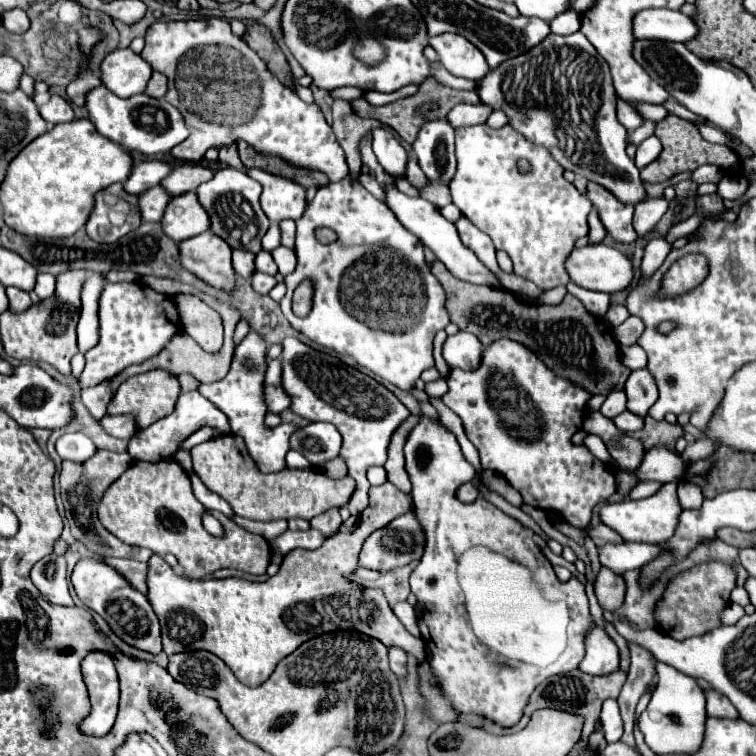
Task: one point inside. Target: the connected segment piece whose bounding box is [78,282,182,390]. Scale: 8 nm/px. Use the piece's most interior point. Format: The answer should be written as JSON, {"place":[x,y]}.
{"place":[136,322]}

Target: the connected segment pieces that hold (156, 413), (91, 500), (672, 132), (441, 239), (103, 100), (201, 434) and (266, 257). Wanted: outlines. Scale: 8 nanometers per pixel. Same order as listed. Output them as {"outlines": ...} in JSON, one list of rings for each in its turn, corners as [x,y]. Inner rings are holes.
{"outlines":[[[[152,370],[152,372],[144,372],[140,376],[134,376],[130,380],[126,380],[116,396],[112,398],[112,402],[108,404],[108,414],[134,414],[138,428],[146,428],[148,424],[168,416],[174,410],[174,404],[180,396],[180,382],[174,374],[166,372],[166,370]]],[[[96,450],[94,456],[90,456],[84,464],[76,462],[64,462],[62,472],[60,472],[60,486],[62,486],[62,502],[66,508],[66,518],[72,528],[72,536],[82,542],[90,552],[98,554],[100,558],[108,556],[118,556],[118,558],[132,558],[140,562],[148,562],[152,552],[146,548],[136,548],[120,542],[116,536],[112,536],[98,520],[98,504],[100,496],[106,492],[106,488],[116,482],[116,478],[122,476],[122,472],[128,470],[132,458],[130,454],[118,454],[110,450]]],[[[674,114],[666,116],[664,120],[658,122],[656,138],[662,140],[664,148],[662,148],[660,156],[652,164],[648,164],[646,168],[640,170],[640,176],[642,176],[644,182],[650,182],[650,184],[664,182],[664,180],[672,178],[674,174],[680,174],[680,172],[686,172],[686,170],[696,170],[702,164],[714,164],[714,166],[718,166],[722,170],[730,170],[730,172],[738,172],[740,170],[740,158],[738,158],[738,154],[732,148],[728,148],[724,144],[706,142],[700,136],[696,124],[692,124],[688,120],[682,120],[682,118],[674,116]]],[[[386,184],[384,186],[384,194],[386,194],[386,206],[394,212],[396,220],[400,220],[400,224],[404,224],[404,228],[408,228],[414,236],[418,236],[418,240],[428,246],[436,258],[446,264],[446,268],[460,280],[466,280],[466,282],[472,282],[472,284],[486,284],[486,286],[500,286],[500,282],[494,278],[494,274],[476,258],[476,254],[466,248],[460,238],[458,238],[458,232],[456,232],[456,226],[452,222],[448,222],[440,210],[430,204],[428,200],[416,196],[406,196],[404,192],[400,192],[396,188],[396,184]]],[[[98,86],[92,92],[88,92],[86,108],[88,108],[92,122],[96,124],[96,130],[102,136],[114,140],[116,144],[132,152],[140,152],[146,156],[172,150],[176,144],[186,140],[190,134],[180,110],[172,108],[172,104],[168,104],[164,98],[160,100],[148,94],[136,94],[132,98],[118,98],[116,94],[108,92],[108,88]]],[[[204,426],[204,428],[200,428],[198,432],[194,432],[184,444],[182,444],[182,448],[192,448],[192,446],[196,446],[196,444],[200,444],[200,442],[206,442],[206,440],[210,440],[210,438],[214,438],[214,436],[218,436],[220,432],[216,430],[216,428],[208,428],[208,426]]],[[[260,250],[260,252],[256,254],[254,264],[256,264],[256,270],[266,272],[266,274],[270,274],[270,276],[274,276],[274,274],[278,272],[278,268],[276,268],[276,264],[274,264],[274,260],[272,260],[272,254],[266,252],[266,250]]]]}

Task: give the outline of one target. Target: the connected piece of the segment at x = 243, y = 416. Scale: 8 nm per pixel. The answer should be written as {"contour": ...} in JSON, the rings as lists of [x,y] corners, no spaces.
{"contour":[[[248,332],[234,350],[230,372],[218,382],[200,384],[198,392],[204,394],[216,408],[220,408],[228,416],[230,430],[236,436],[242,436],[246,440],[248,452],[258,462],[258,468],[262,472],[280,472],[286,468],[284,456],[290,450],[288,440],[290,440],[292,432],[298,430],[298,426],[288,422],[288,424],[282,424],[276,428],[268,428],[264,424],[264,416],[268,412],[266,400],[264,400],[264,374],[268,368],[266,352],[268,352],[268,344],[264,342],[264,338],[258,332]]]}

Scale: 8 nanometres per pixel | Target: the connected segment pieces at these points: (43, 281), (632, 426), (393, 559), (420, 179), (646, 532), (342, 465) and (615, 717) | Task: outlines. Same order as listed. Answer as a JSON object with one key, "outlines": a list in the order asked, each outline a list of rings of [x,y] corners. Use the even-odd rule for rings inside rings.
{"outlines":[[[[38,274],[36,278],[36,286],[34,286],[34,292],[38,294],[40,300],[46,300],[54,294],[54,288],[56,288],[56,278],[52,274]]],[[[626,410],[626,412],[622,412],[620,416],[614,418],[614,424],[620,430],[624,430],[624,432],[634,432],[634,430],[640,430],[644,426],[644,418],[642,416],[636,416],[636,414],[632,414],[632,412]]],[[[416,512],[398,516],[384,528],[368,536],[360,552],[360,566],[390,572],[424,554],[424,530],[416,520]]],[[[412,152],[408,154],[408,170],[406,170],[406,176],[408,176],[408,182],[410,182],[414,188],[422,188],[422,186],[428,182],[428,178],[426,178],[424,172],[420,170],[418,160],[416,160],[416,156],[414,156]]],[[[664,484],[654,496],[642,500],[622,500],[616,504],[604,504],[600,508],[600,518],[604,524],[614,528],[626,542],[646,542],[646,544],[662,544],[672,538],[682,506],[676,496],[676,484]]],[[[338,456],[338,458],[334,458],[334,460],[330,460],[328,464],[324,464],[324,466],[321,467],[321,470],[332,479],[344,478],[348,473],[346,462],[344,462],[344,460],[340,460],[340,456]]],[[[608,698],[604,704],[602,704],[602,714],[600,714],[600,720],[602,720],[602,728],[604,728],[604,736],[608,742],[616,742],[622,738],[622,718],[620,718],[620,710],[618,710],[618,704],[616,700]]]]}

